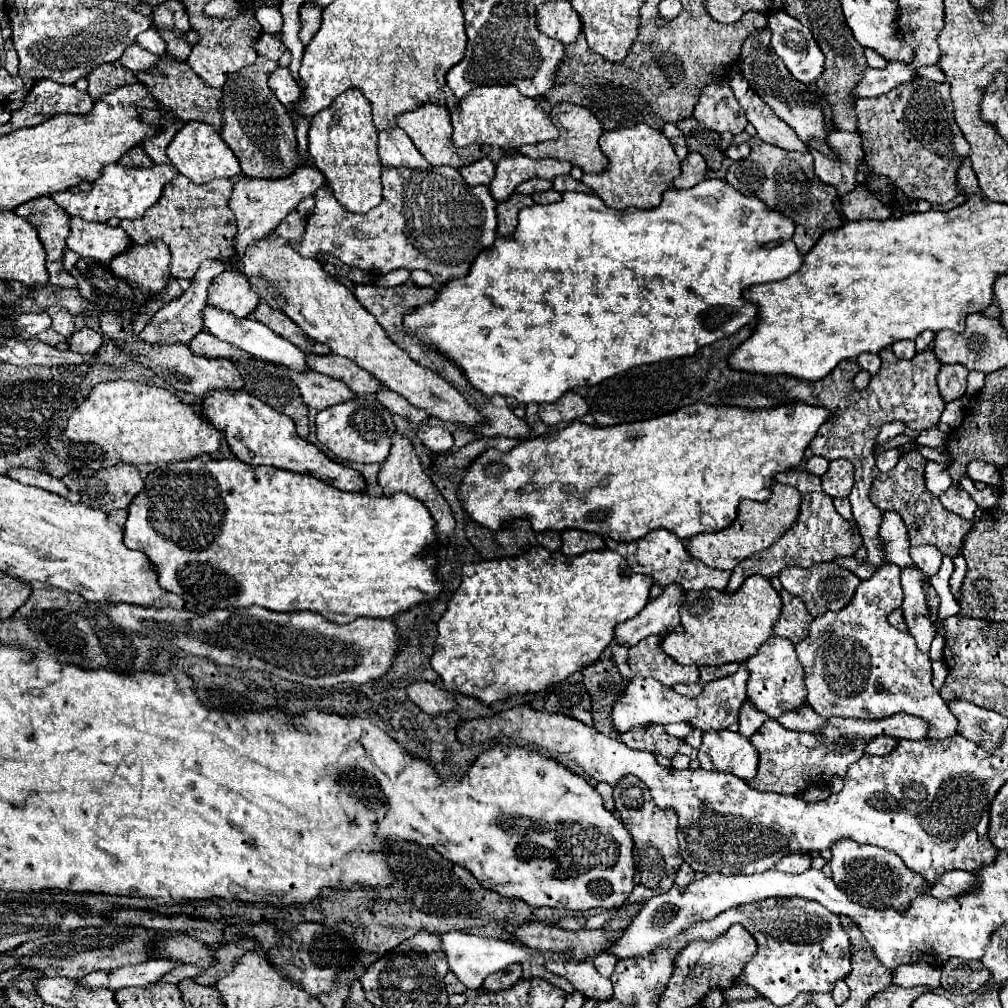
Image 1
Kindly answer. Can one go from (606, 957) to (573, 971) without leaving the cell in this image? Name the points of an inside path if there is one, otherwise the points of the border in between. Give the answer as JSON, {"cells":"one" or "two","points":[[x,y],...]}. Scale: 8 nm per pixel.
{"cells":"two","points":[[592,959],[595,968],[597,968],[597,970],[599,971],[599,974],[601,974],[601,976],[604,976],[605,978],[610,978]]}

